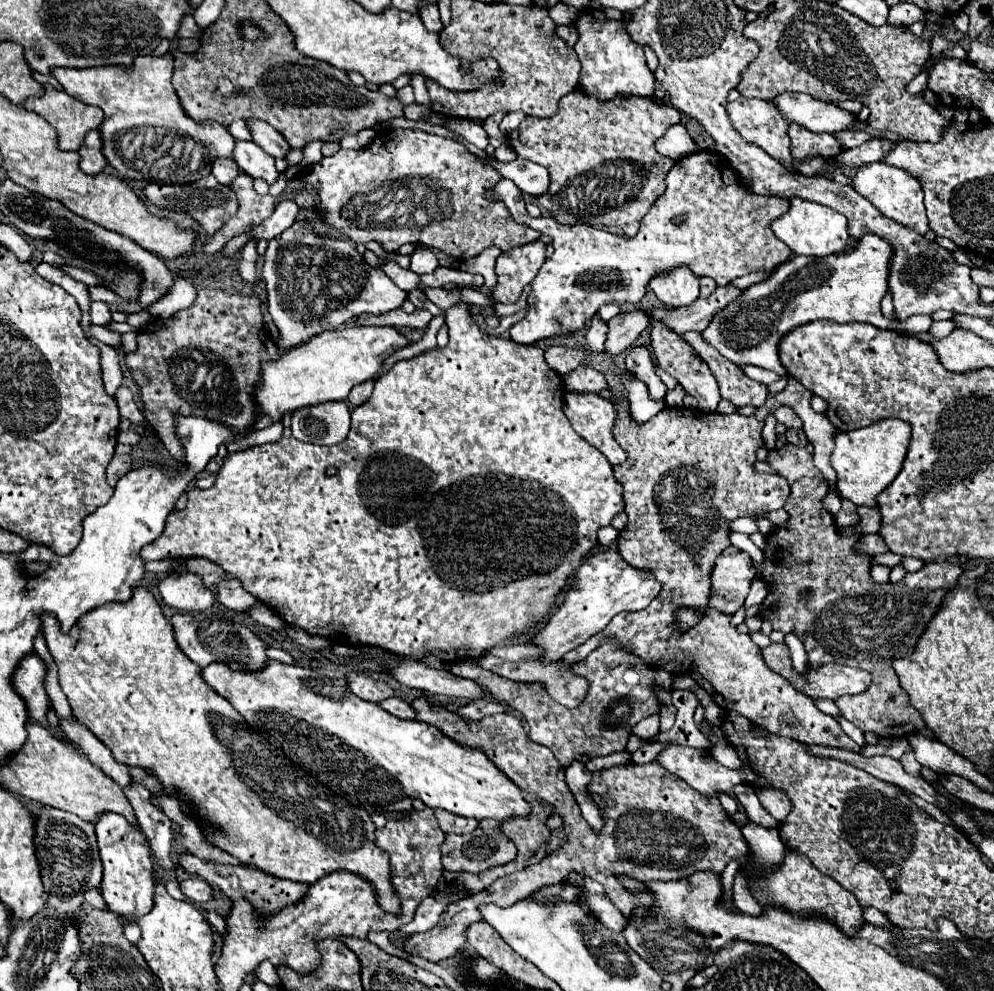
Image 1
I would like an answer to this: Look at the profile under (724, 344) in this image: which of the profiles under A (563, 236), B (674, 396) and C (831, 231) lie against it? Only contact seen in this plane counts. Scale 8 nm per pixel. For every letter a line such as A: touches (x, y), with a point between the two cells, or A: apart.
A: touches (780, 264)
B: apart
C: touches (824, 256)

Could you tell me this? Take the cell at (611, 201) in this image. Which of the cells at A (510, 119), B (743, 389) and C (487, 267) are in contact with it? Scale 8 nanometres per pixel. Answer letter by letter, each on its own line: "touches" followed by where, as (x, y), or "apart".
A: touches (518, 126)
B: apart
C: apart

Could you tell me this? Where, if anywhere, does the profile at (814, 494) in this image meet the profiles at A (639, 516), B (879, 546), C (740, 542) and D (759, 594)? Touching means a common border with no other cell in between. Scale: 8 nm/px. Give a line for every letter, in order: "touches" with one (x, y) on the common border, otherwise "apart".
A: touches (816, 466)
B: touches (858, 551)
C: touches (760, 562)
D: touches (767, 588)

